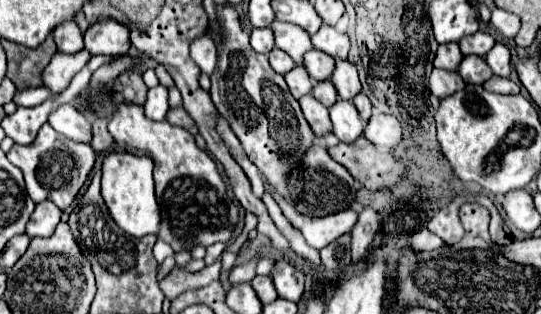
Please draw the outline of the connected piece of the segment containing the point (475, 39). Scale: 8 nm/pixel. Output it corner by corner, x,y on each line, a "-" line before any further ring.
476,31
474,35
466,35
462,41
460,41
460,49
464,55
480,55
484,57
492,47
494,47
494,37
490,33
484,33
484,31

